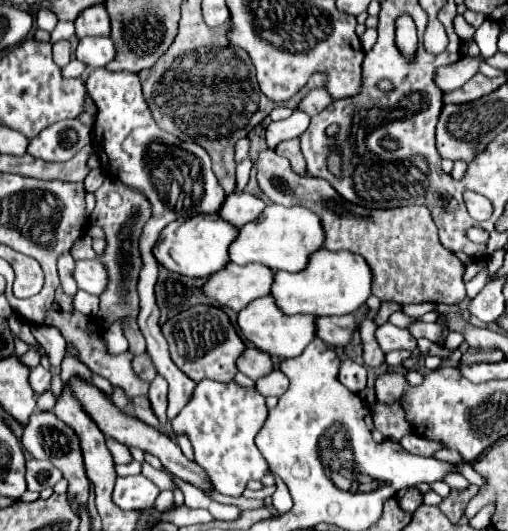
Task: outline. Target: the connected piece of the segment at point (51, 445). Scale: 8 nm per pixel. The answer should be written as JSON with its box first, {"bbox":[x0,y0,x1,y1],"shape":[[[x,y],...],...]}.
{"bbox":[21,411,91,511],"shape":[[[35,411],[29,417],[29,423],[27,423],[25,431],[23,431],[21,445],[23,445],[25,451],[29,451],[37,459],[49,457],[49,461],[63,471],[63,477],[69,481],[69,495],[77,495],[77,497],[69,497],[75,511],[77,511],[79,503],[87,503],[91,481],[89,481],[89,477],[85,473],[85,463],[83,463],[79,437],[69,425],[65,425],[53,411]]]}

